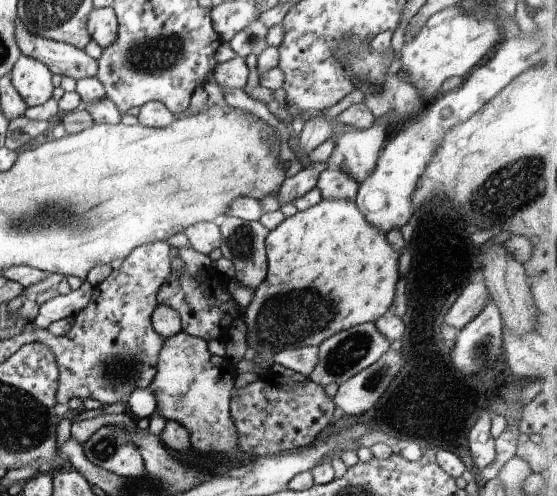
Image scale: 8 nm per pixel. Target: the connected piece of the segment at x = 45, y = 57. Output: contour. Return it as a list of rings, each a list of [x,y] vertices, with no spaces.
[[[18,17],[16,39],[21,54],[46,64],[52,75],[62,75],[76,81],[97,77],[98,62],[87,54],[86,49],[79,50],[65,43],[30,34]]]

